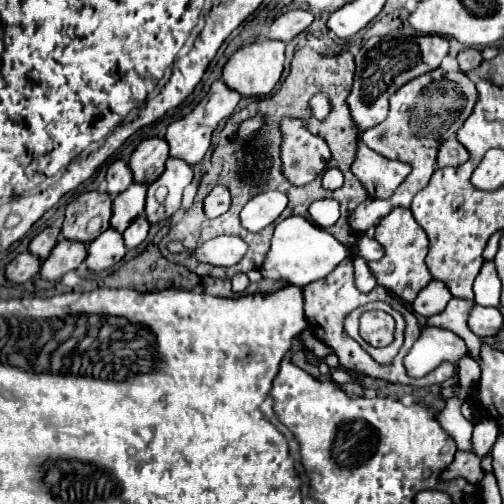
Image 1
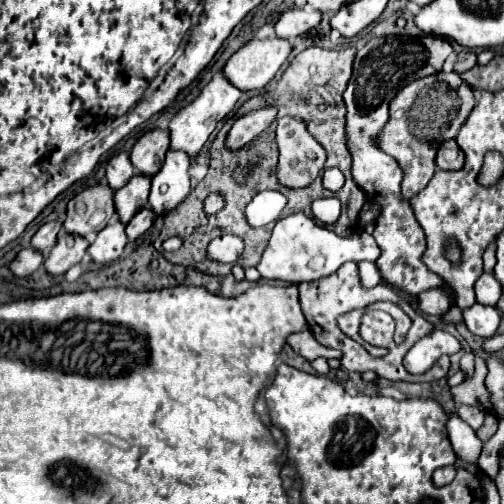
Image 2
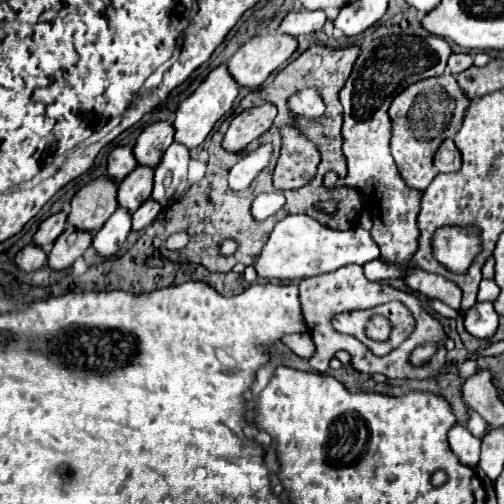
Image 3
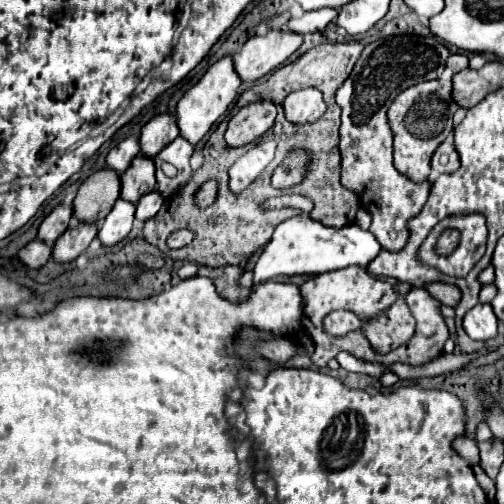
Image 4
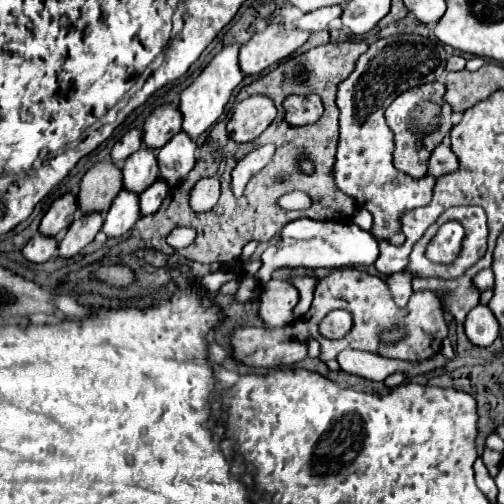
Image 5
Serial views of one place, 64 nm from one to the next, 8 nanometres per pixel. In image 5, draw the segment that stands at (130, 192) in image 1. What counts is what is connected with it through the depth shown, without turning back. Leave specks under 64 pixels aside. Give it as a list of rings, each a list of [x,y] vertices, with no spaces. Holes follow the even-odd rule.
[[[140,148],[140,152],[128,156],[124,168],[124,188],[140,194],[158,178],[158,164],[156,164],[156,150]]]

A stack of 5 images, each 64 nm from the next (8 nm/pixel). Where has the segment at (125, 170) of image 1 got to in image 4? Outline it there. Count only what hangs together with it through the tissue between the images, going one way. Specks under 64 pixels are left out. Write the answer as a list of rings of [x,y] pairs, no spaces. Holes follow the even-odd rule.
[[[136,136],[124,138],[118,146],[114,146],[114,148],[110,150],[110,154],[108,154],[108,158],[106,158],[108,168],[112,168],[112,170],[116,170],[118,174],[122,174],[124,168],[130,166],[132,158],[140,152],[138,146],[140,146],[140,144],[138,144],[138,138],[136,138]]]

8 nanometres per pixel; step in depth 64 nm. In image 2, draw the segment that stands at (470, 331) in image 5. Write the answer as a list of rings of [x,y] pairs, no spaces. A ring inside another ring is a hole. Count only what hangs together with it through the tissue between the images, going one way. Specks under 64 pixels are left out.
[[[478,302],[472,308],[462,310],[462,316],[464,316],[468,330],[482,338],[494,336],[500,324],[500,312],[494,306],[484,306]]]

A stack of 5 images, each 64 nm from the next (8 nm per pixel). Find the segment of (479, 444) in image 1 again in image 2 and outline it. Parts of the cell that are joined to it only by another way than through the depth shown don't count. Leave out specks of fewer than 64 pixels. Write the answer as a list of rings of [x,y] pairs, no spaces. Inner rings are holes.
[[[486,416],[482,428],[480,428],[476,434],[478,434],[478,438],[484,442],[484,440],[488,440],[488,436],[492,436],[492,434],[496,432],[496,428],[498,428],[498,418],[494,418],[494,416]]]

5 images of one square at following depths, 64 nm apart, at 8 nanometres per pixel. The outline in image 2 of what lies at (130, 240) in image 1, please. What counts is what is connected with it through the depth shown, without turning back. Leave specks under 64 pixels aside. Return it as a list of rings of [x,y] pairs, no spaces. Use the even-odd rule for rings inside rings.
[[[142,208],[140,212],[136,212],[136,216],[128,222],[128,226],[126,226],[126,236],[130,238],[130,240],[138,240],[144,232],[148,232],[148,228],[154,224],[154,218],[156,218],[156,214],[152,212],[152,208]]]

